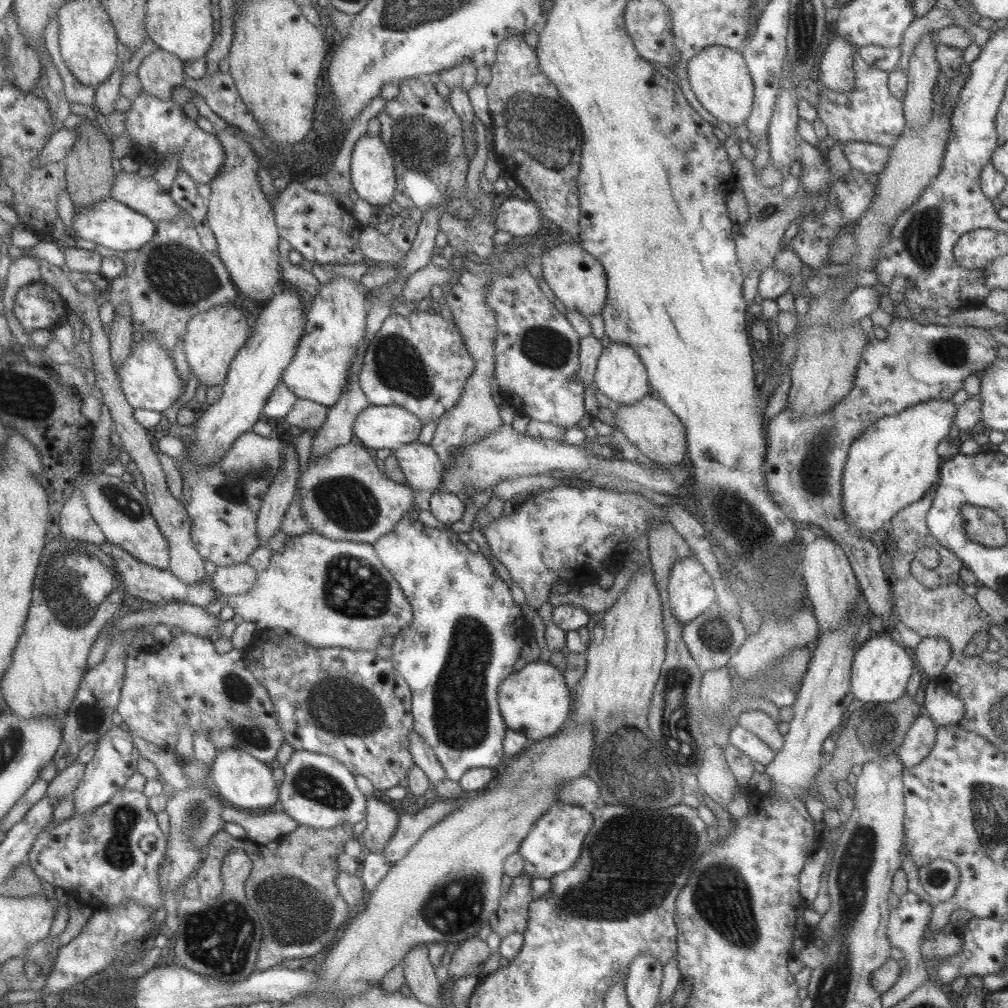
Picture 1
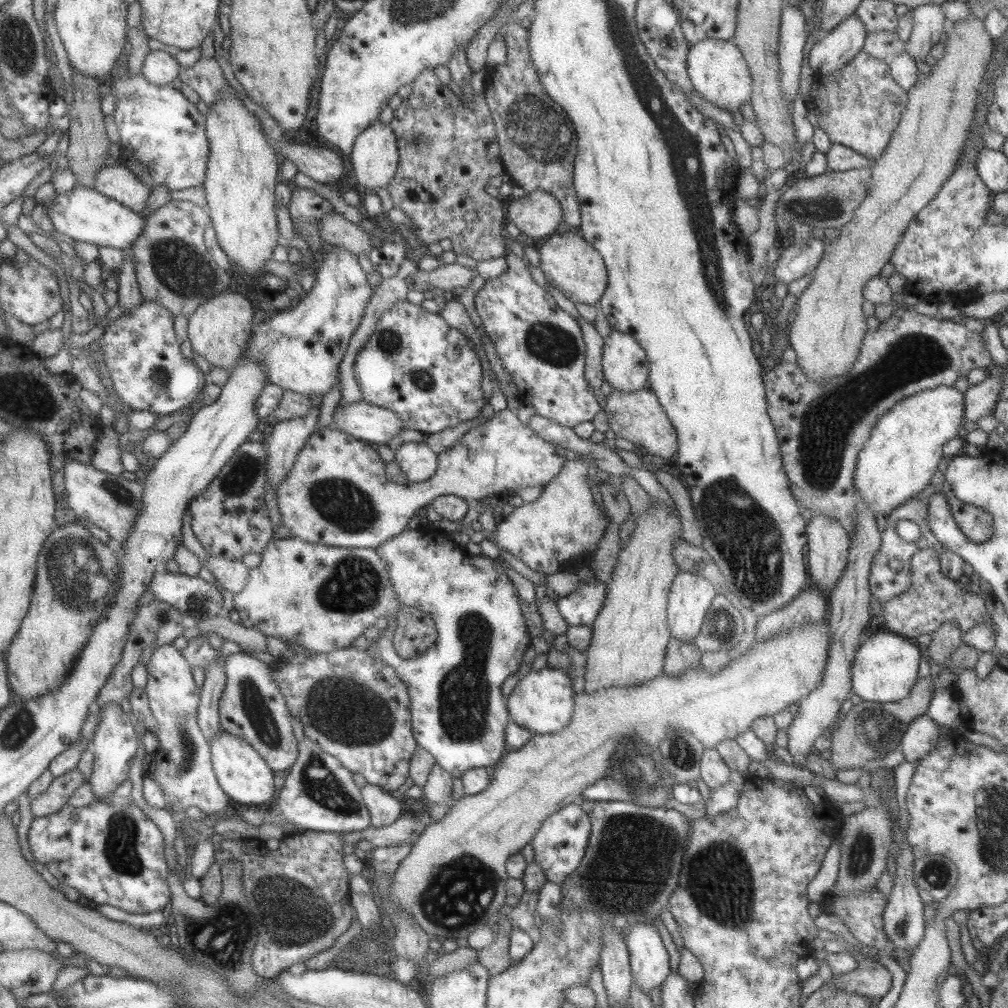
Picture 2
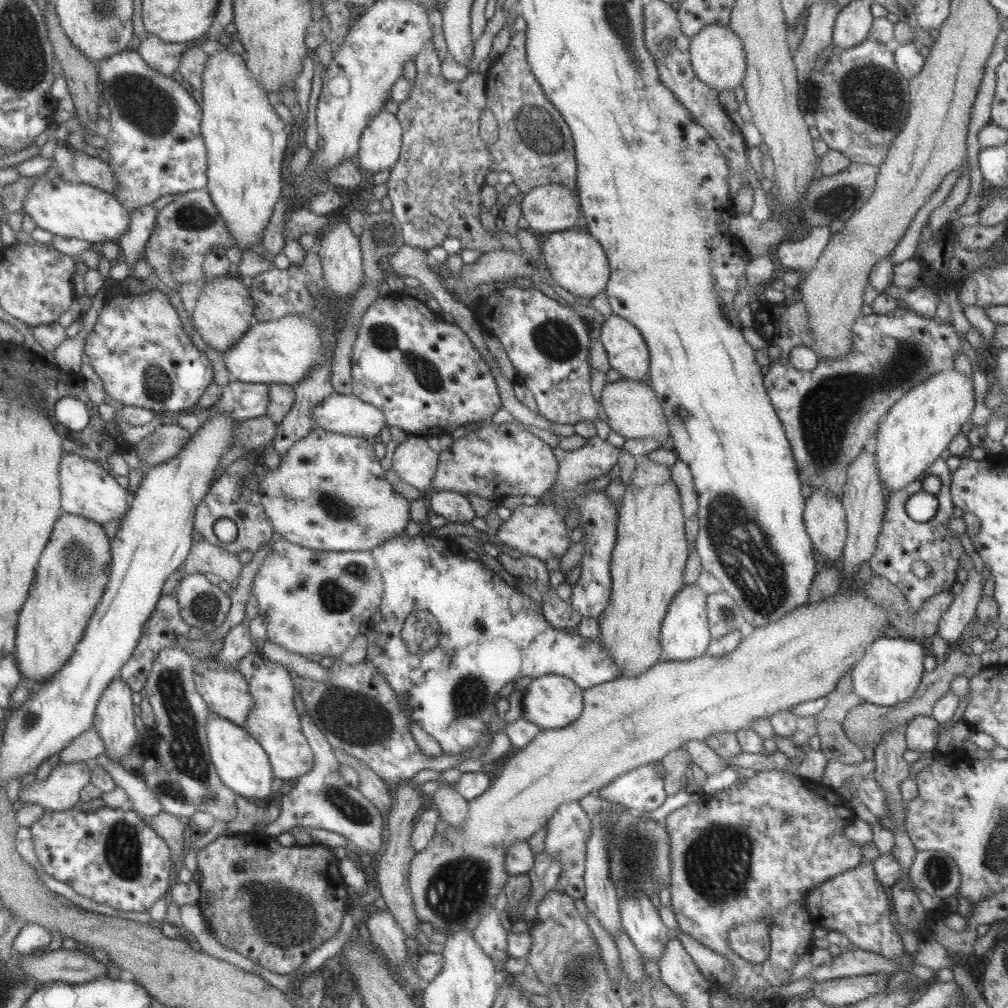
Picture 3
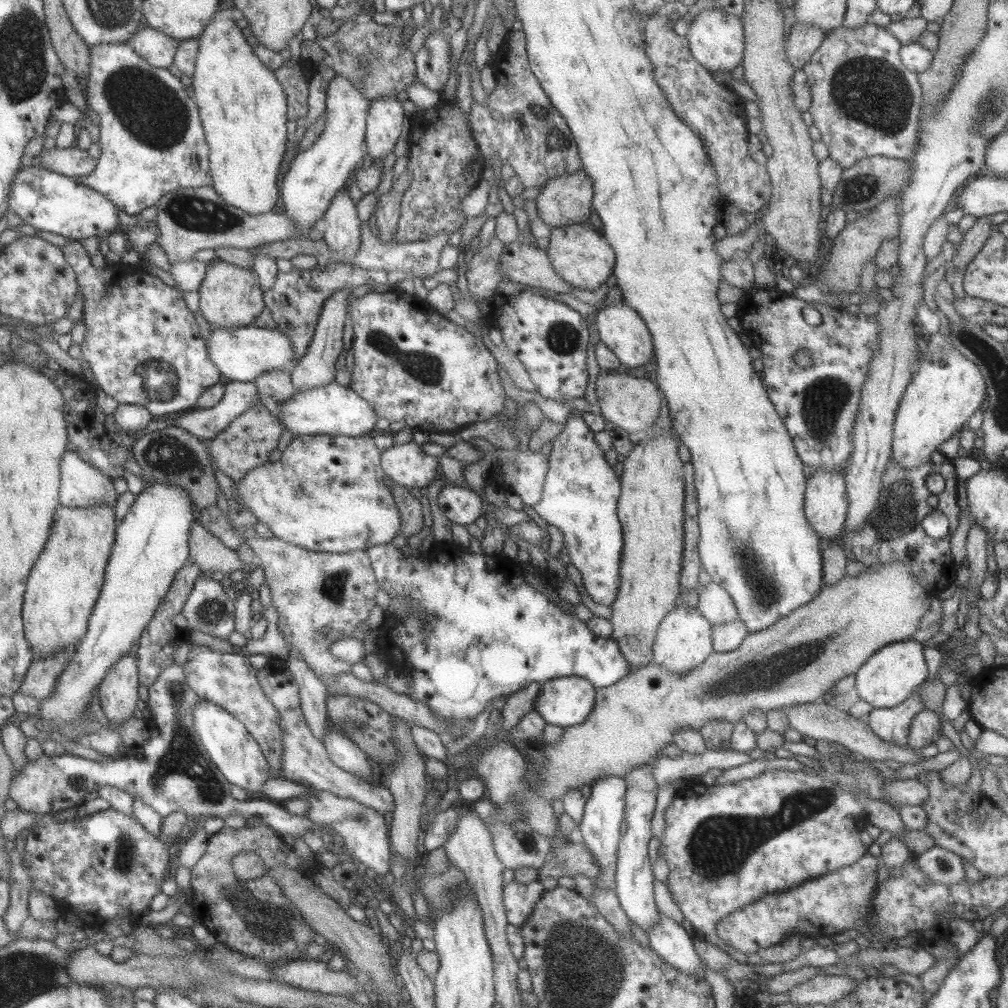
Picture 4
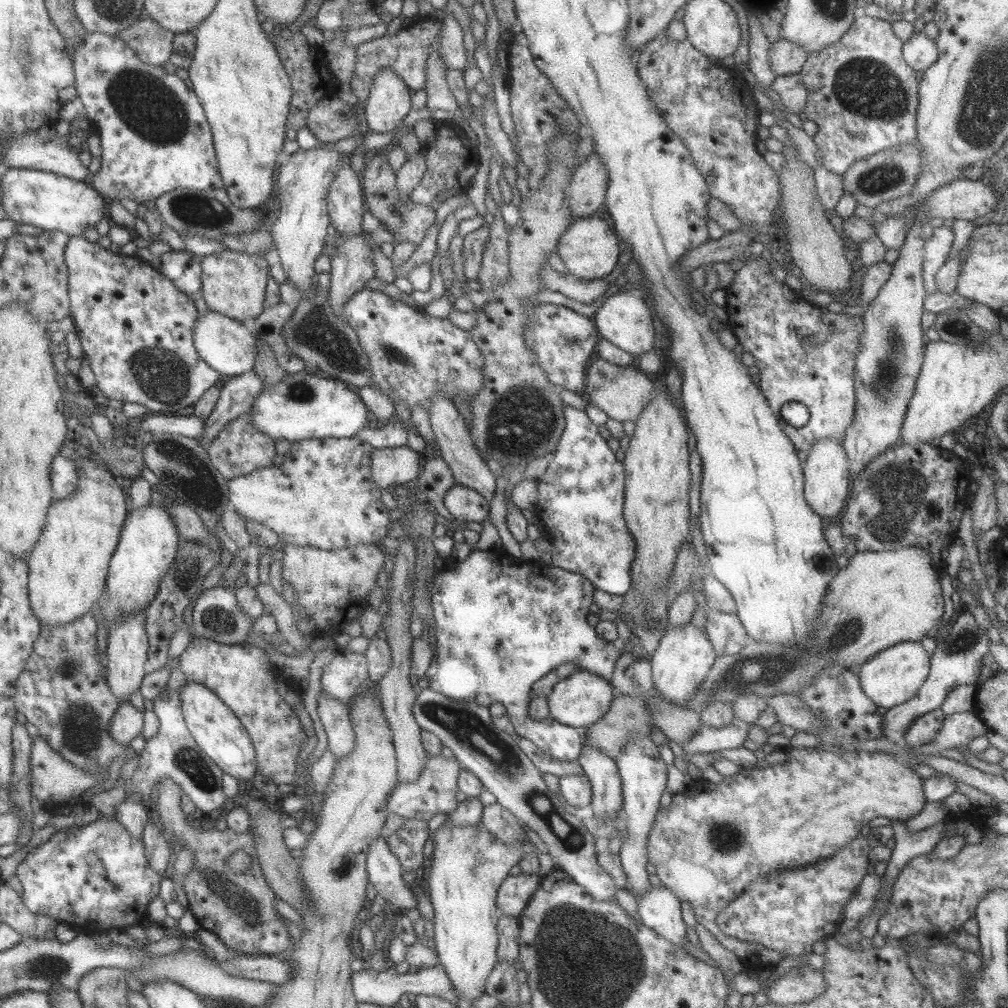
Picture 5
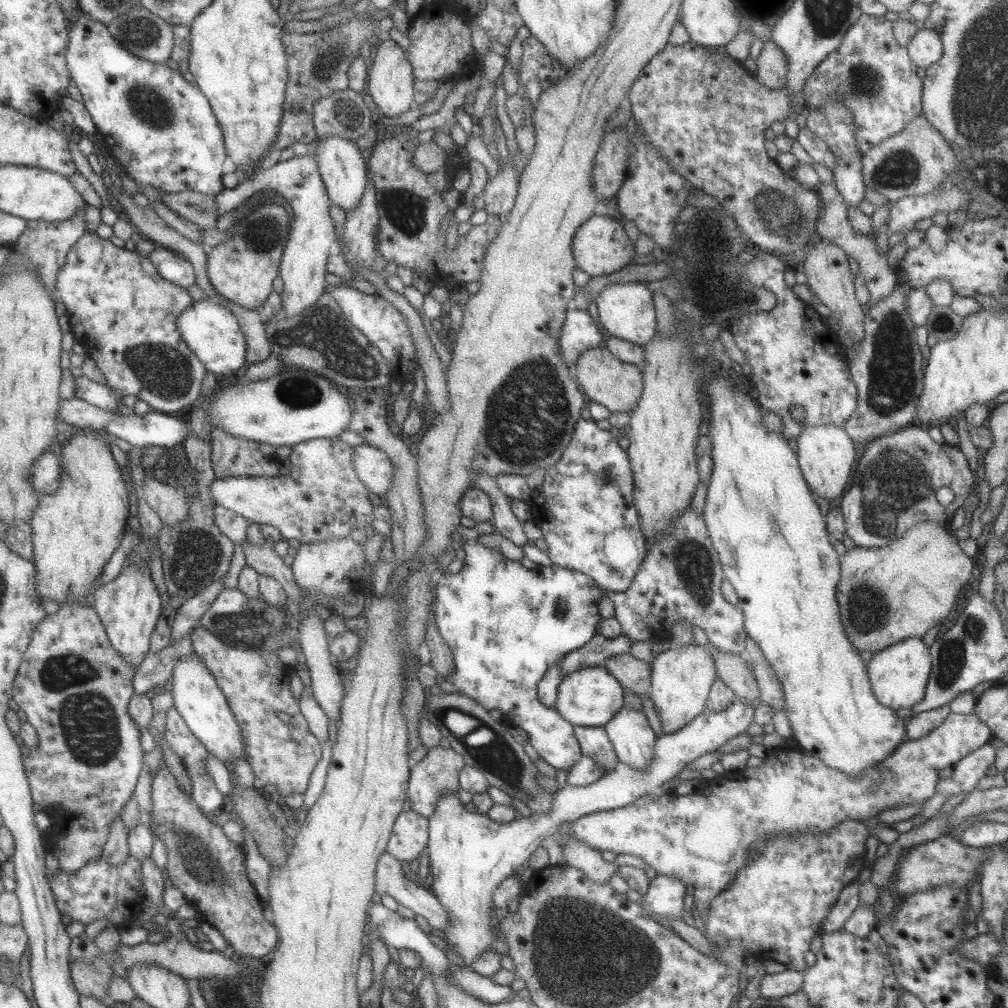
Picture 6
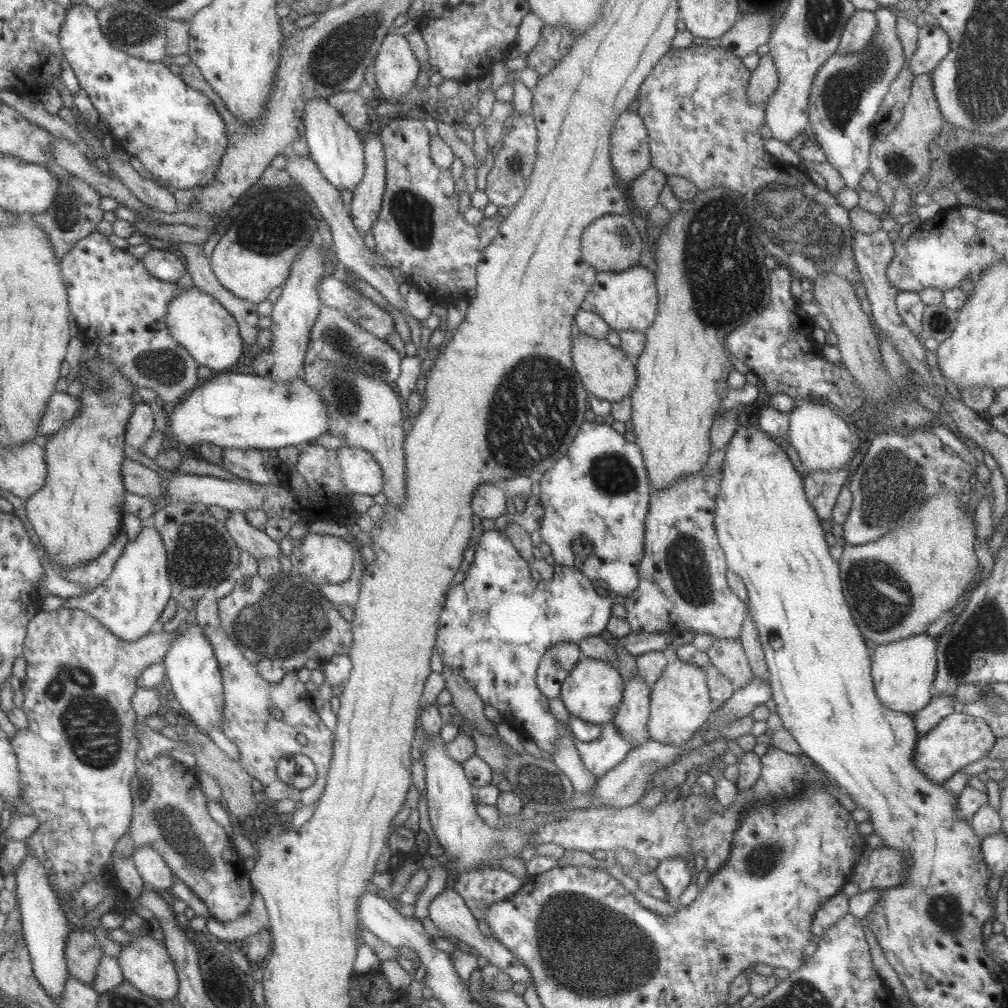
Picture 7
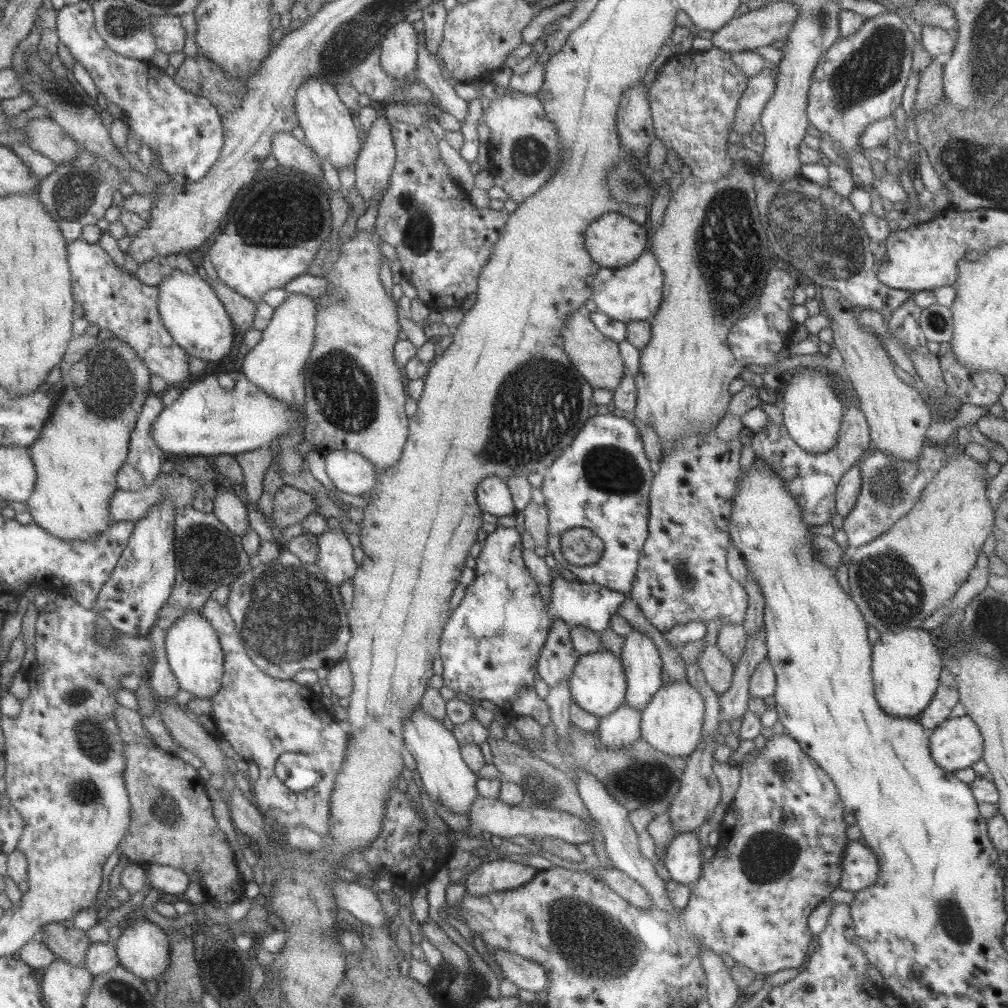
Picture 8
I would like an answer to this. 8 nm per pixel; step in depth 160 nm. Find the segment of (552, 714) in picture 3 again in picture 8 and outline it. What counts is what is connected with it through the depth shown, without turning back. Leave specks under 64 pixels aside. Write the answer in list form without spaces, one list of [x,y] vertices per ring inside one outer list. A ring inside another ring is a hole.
[[[605,649],[578,656],[568,678],[570,697],[581,710],[595,717],[604,717],[624,703],[627,690],[622,662]]]

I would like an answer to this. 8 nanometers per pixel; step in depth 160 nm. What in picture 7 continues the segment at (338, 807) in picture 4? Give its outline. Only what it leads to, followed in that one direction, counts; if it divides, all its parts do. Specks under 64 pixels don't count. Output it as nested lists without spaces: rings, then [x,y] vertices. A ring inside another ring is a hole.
[[[443,889],[429,902],[428,919],[433,922],[439,931],[447,932],[447,934],[451,934],[451,936],[461,940],[467,949],[478,954],[480,961],[483,963],[503,969],[503,972],[509,975],[513,983],[518,982],[525,987],[532,984],[530,972],[525,968],[525,965],[521,964],[521,961],[510,950],[507,950],[484,930],[482,924],[473,917],[469,908],[465,906],[461,896],[455,893],[453,889]]]

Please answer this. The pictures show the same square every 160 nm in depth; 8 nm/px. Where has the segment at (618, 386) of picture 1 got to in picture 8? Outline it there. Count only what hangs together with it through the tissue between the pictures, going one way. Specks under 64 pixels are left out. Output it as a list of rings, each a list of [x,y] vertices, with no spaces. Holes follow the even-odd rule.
[[[641,253],[628,266],[617,269],[600,267],[592,283],[590,299],[595,303],[597,311],[607,315],[609,319],[623,322],[648,321],[659,309],[662,300],[663,274],[651,253]]]

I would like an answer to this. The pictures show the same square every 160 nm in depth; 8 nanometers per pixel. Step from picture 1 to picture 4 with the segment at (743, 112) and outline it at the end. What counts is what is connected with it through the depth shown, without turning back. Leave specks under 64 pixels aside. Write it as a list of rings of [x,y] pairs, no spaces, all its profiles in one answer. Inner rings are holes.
[[[712,8],[702,10],[693,17],[685,37],[692,57],[709,73],[730,72],[742,61],[744,32],[737,15],[725,14]]]

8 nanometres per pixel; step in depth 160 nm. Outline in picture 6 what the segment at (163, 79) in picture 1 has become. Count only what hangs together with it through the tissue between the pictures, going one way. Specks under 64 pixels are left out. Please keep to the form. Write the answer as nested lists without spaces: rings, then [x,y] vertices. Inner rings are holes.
[[[136,6],[106,26],[117,42],[147,62],[164,64],[170,58],[174,40],[172,24]]]

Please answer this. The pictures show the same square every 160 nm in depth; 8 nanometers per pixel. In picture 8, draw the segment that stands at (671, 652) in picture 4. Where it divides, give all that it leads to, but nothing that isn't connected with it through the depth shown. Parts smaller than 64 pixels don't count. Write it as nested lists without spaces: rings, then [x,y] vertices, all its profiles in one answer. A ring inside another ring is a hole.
[[[671,680],[669,683],[662,684],[650,698],[650,702],[640,710],[640,738],[654,750],[661,751],[661,754],[673,758],[687,758],[697,748],[697,742],[701,738],[704,712],[703,697],[694,686],[687,681]]]

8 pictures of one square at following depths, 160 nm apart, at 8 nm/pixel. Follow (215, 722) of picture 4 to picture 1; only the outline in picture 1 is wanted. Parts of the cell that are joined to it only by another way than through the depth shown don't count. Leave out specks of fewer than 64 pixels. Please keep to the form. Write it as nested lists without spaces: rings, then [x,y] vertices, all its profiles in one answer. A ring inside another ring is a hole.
[[[235,747],[216,751],[214,762],[210,765],[211,786],[226,805],[247,812],[269,808],[278,802],[278,784],[273,781],[269,766]]]

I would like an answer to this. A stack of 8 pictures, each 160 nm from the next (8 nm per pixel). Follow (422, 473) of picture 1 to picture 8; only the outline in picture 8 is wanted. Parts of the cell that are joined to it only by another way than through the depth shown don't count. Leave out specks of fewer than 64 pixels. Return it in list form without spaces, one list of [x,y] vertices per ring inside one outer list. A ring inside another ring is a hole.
[[[346,450],[325,452],[326,474],[336,490],[361,496],[372,490],[376,479],[376,469],[361,454]]]

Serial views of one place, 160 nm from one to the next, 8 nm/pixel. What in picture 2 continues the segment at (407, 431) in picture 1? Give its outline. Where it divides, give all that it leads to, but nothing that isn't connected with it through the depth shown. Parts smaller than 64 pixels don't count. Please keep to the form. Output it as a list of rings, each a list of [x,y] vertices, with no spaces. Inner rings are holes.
[[[363,400],[333,409],[332,428],[350,434],[358,441],[376,446],[387,444],[404,429],[397,414]]]

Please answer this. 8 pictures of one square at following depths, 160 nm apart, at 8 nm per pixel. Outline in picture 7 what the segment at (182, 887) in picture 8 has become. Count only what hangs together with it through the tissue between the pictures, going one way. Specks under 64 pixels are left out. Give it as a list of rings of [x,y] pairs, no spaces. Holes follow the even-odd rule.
[[[141,845],[134,847],[130,859],[145,886],[159,892],[170,891],[173,874],[158,852],[150,846]]]

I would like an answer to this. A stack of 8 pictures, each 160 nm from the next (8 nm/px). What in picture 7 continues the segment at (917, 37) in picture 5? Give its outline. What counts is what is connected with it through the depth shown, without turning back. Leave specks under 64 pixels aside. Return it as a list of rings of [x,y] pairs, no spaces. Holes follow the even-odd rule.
[[[919,22],[916,47],[907,58],[908,69],[914,77],[929,74],[949,52],[949,37],[936,24],[928,26]]]

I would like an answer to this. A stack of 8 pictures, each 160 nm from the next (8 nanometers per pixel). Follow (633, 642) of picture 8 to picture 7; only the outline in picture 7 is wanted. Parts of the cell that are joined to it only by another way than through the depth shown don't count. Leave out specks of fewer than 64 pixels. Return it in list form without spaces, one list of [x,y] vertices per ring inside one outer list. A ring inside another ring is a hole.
[[[635,675],[633,679],[624,681],[621,704],[610,720],[618,733],[633,747],[647,742],[649,735],[646,729],[649,716],[648,685]]]

